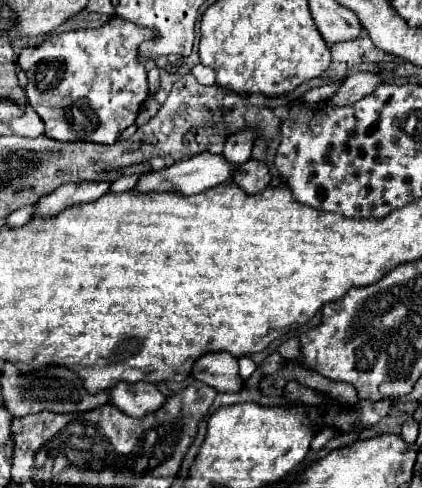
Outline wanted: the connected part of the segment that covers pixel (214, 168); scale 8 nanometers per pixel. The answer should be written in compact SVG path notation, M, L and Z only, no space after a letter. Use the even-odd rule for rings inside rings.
M201 152L189 160L181 160L159 172L145 174L135 190L139 192L161 192L177 190L181 194L197 194L233 178L235 166L223 156Z

